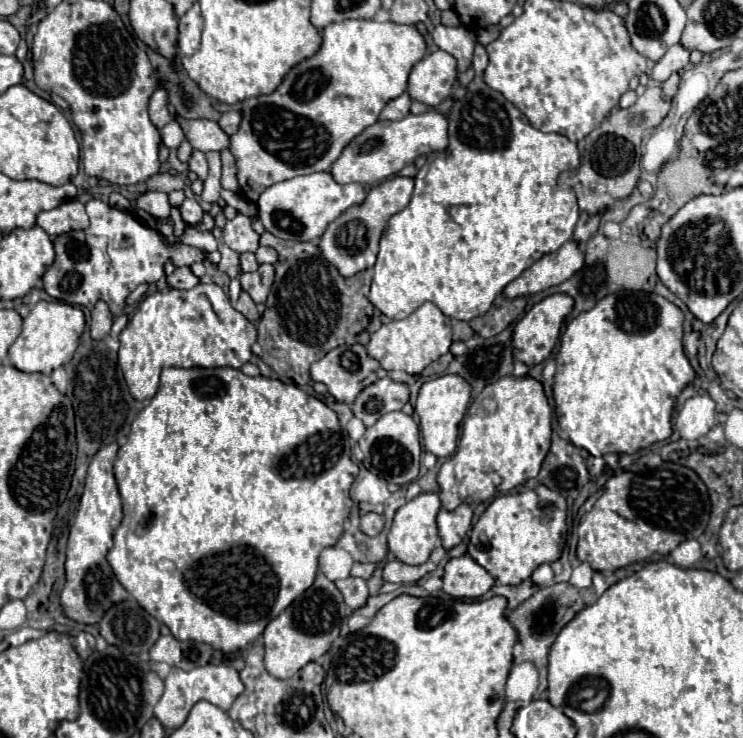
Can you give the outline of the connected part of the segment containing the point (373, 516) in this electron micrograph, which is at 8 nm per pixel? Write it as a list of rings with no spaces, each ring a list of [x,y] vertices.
[[[365,513],[361,517],[361,531],[367,535],[377,535],[383,529],[383,515],[377,513]]]

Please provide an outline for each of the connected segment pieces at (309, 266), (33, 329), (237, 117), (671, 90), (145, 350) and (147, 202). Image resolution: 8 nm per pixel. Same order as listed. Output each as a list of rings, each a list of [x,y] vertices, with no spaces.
[[[263,233],[259,237],[261,245],[269,245],[279,253],[279,261],[275,263],[275,283],[271,287],[269,299],[265,303],[265,313],[257,325],[259,345],[263,347],[263,361],[281,377],[293,379],[297,385],[309,383],[309,367],[319,361],[325,353],[335,349],[341,341],[339,337],[351,337],[355,343],[357,333],[367,329],[369,319],[373,315],[373,305],[367,299],[371,275],[369,271],[359,271],[355,277],[343,277],[339,271],[319,253],[319,247],[311,241],[283,241],[271,233]]]
[[[39,301],[31,313],[23,319],[23,331],[17,341],[9,349],[9,361],[23,373],[45,373],[49,375],[53,369],[71,361],[79,337],[85,329],[85,317],[79,307],[57,303],[57,301]]]
[[[227,111],[221,115],[219,119],[219,127],[227,133],[227,135],[233,135],[237,129],[239,129],[239,121],[241,121],[241,113],[239,111]]]
[[[673,73],[667,81],[661,83],[661,91],[663,91],[663,99],[665,101],[671,101],[677,93],[677,87],[679,87],[679,73]]]
[[[195,285],[189,291],[165,289],[153,295],[147,295],[133,311],[131,321],[119,335],[119,367],[123,363],[123,375],[129,385],[131,395],[137,401],[147,401],[157,393],[159,373],[163,367],[241,367],[251,359],[251,345],[257,341],[257,331],[251,321],[247,321],[237,309],[231,307],[225,291],[215,285]]]
[[[147,191],[137,199],[137,207],[147,211],[149,215],[153,215],[155,219],[163,219],[173,224],[171,220],[171,205],[167,201],[167,193],[159,193],[159,191]]]

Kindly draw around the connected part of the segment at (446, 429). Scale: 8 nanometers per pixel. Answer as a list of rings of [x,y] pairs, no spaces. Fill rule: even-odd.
[[[441,375],[421,385],[415,413],[419,417],[419,432],[423,448],[437,457],[449,457],[455,453],[459,423],[469,407],[471,387],[459,375]]]

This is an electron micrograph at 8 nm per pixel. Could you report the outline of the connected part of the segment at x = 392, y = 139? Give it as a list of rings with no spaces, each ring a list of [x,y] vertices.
[[[427,111],[423,115],[407,115],[399,121],[377,121],[357,135],[341,153],[341,157],[331,165],[331,175],[337,183],[361,183],[377,185],[383,179],[397,175],[405,165],[413,163],[419,155],[429,155],[433,151],[443,151],[447,147],[447,117],[437,111]]]

